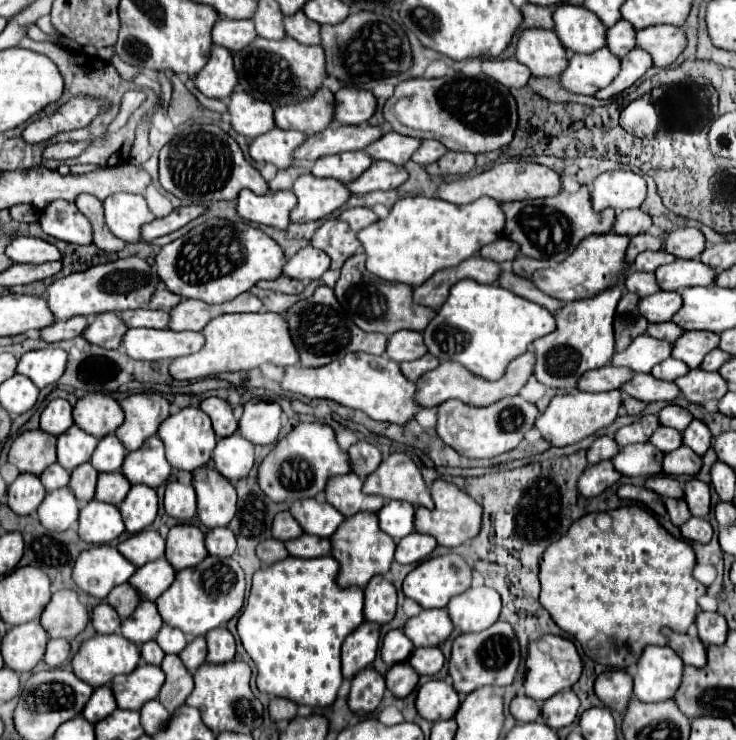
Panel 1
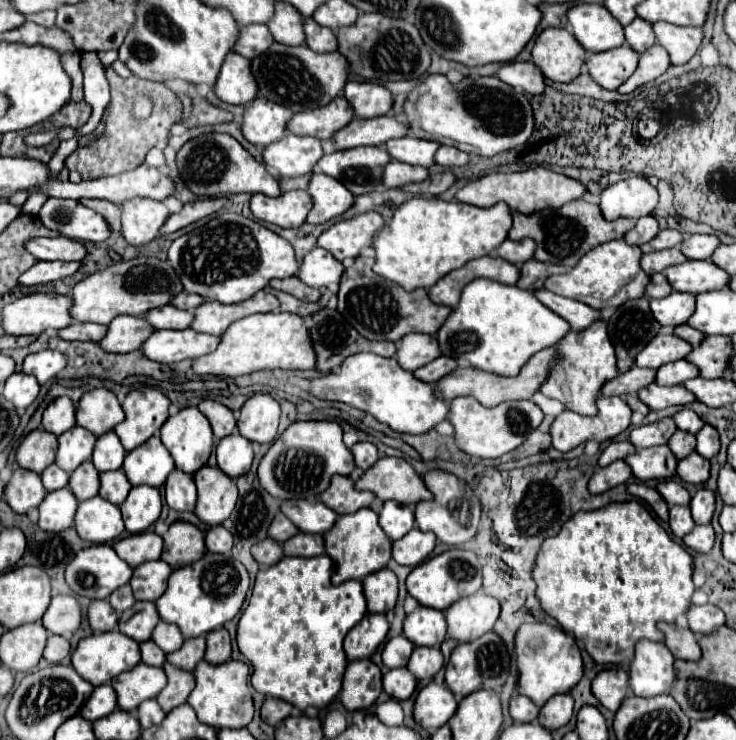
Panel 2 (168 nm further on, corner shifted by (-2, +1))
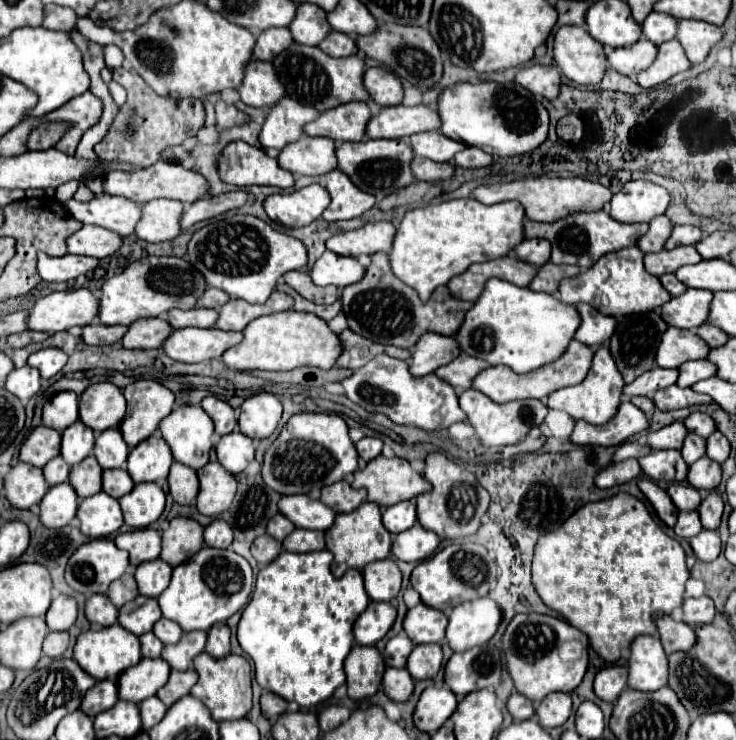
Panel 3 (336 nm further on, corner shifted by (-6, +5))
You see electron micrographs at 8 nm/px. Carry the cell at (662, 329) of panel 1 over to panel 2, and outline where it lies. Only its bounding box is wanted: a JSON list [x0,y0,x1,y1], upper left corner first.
[674,323,704,345]

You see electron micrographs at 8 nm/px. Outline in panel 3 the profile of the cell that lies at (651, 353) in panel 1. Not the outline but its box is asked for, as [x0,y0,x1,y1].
[656,327,710,369]

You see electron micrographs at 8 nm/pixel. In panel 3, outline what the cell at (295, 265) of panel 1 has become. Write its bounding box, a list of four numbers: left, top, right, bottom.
[310,251,366,289]

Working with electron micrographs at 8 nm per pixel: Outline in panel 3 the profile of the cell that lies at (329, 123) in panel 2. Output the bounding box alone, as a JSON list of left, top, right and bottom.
[304,103,372,141]

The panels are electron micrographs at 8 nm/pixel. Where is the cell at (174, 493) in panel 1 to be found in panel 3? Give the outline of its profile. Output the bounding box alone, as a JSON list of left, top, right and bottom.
[168,463,198,505]

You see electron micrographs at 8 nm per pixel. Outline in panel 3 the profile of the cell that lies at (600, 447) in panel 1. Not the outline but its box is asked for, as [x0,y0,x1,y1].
[614,441,652,461]

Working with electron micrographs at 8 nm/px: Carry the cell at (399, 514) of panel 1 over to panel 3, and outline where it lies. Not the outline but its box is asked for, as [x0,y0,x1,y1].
[382,501,416,533]

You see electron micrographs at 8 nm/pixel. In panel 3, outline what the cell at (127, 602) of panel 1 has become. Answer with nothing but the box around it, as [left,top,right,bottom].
[108,571,138,607]

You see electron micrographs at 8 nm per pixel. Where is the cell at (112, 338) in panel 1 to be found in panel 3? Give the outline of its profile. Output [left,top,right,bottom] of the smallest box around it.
[122,319,172,349]

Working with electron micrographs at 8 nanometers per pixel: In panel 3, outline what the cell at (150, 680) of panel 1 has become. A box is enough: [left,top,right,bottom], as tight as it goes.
[118,659,170,703]

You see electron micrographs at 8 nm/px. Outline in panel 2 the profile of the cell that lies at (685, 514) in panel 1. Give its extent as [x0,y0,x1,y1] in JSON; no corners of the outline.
[670,505,694,537]

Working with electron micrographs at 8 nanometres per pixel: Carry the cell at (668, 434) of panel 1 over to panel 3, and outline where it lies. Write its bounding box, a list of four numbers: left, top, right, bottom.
[682,433,706,465]

